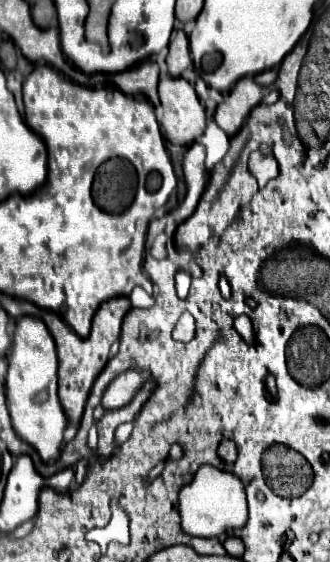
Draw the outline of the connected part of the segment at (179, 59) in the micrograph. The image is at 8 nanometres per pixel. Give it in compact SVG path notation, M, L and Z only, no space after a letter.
M180 28L172 34L170 40L170 52L166 58L168 64L168 72L172 76L180 76L188 66L190 66L190 48L188 48L188 36L186 32Z

